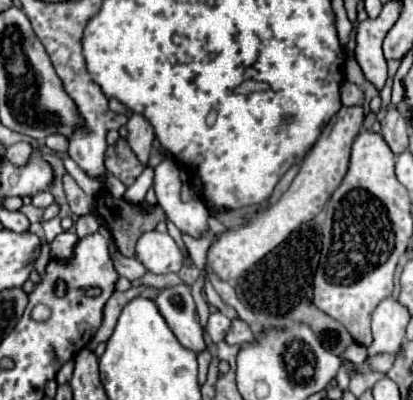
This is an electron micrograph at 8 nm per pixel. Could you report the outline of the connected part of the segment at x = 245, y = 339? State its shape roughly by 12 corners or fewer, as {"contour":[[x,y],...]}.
{"contour":[[234,319],[226,335],[230,345],[246,345],[254,341],[248,323]]}

